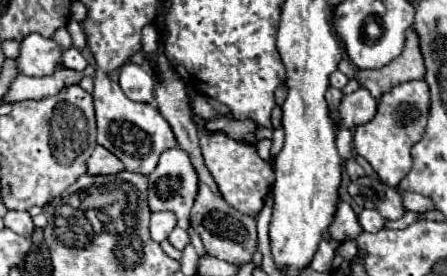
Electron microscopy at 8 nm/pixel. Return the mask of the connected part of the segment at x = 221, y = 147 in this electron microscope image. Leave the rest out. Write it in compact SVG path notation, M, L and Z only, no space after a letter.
M213 133L213 135L201 135L201 151L205 165L209 173L213 175L223 199L237 211L257 217L259 211L265 205L265 197L271 193L271 187L275 183L275 173L269 161L263 161L257 153L257 147L253 143L235 141L227 135Z

